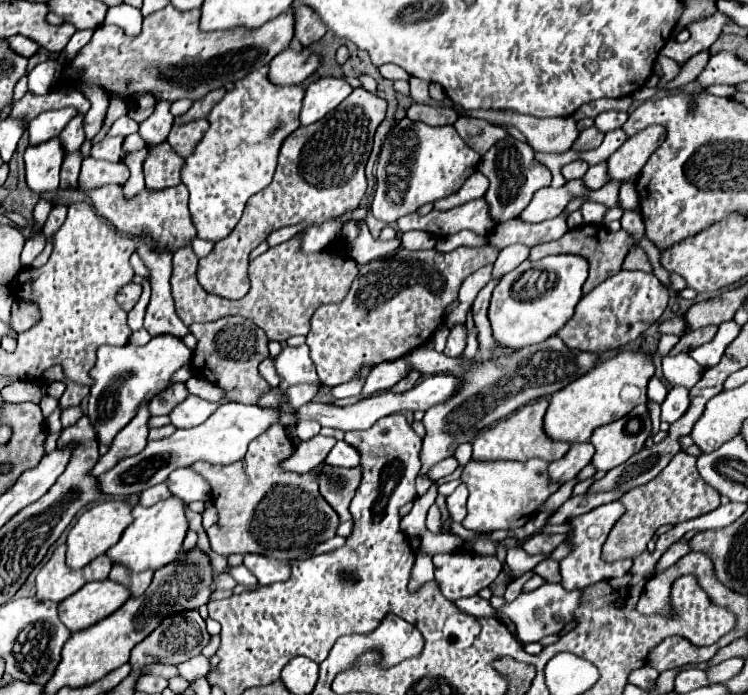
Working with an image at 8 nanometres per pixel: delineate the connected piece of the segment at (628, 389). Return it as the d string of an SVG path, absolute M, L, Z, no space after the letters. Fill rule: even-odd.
M624 351L612 359L598 363L592 371L572 381L550 397L544 415L544 431L554 441L586 443L596 427L618 421L628 415L636 405L646 403L646 385L654 375L654 363L644 353Z

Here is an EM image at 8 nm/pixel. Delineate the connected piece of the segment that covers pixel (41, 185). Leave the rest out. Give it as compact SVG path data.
M58 139L40 143L38 147L28 147L24 151L26 163L26 183L34 193L48 193L58 189L58 173L64 153Z

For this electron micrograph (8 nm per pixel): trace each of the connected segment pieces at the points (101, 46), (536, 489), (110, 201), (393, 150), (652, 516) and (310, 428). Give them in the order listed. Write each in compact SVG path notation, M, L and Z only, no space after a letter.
M166 5L164 9L144 17L142 31L136 37L126 35L124 29L116 25L98 27L92 39L68 65L78 75L64 77L62 83L58 87L52 87L46 95L34 95L26 91L24 97L12 105L8 117L22 121L22 125L28 125L42 111L62 107L74 107L80 115L86 115L86 111L90 109L90 101L82 91L84 85L102 87L110 95L110 99L126 99L130 103L134 103L140 93L150 93L156 99L168 101L176 101L182 97L196 101L202 99L202 95L224 87L226 81L236 83L250 71L268 65L280 51L288 47L290 39L294 37L292 9L258 29L206 33L198 29L198 19L200 9L178 11L172 5Z
M532 459L532 461L490 461L478 463L470 461L464 465L462 481L468 485L468 515L462 525L470 531L486 533L496 529L518 529L522 527L534 511L552 495L560 485L548 481L546 475L548 461Z
M104 185L90 195L90 203L94 205L96 213L108 219L118 231L134 237L136 241L150 243L158 251L178 251L178 247L188 247L196 239L194 223L188 211L188 191L186 185L168 187L166 191L148 191L142 189L134 197L126 197L122 185Z
M408 117L396 121L380 149L376 165L378 189L372 201L372 215L384 223L394 223L398 217L414 213L426 203L456 193L478 167L478 161L480 155L460 139L454 125L430 127L426 123L414 123Z
M680 451L678 455L674 455L672 463L668 463L668 467L658 473L650 483L624 493L620 503L626 507L626 513L612 527L604 543L602 559L606 563L614 563L620 559L636 559L646 551L646 545L654 537L658 527L688 521L716 509L720 505L720 493L714 491L714 487L710 487L708 483L704 483L696 467L696 457L688 455L686 451Z
M302 421L296 425L296 434L303 441L307 441L311 437L319 434L320 430L320 424L315 421Z

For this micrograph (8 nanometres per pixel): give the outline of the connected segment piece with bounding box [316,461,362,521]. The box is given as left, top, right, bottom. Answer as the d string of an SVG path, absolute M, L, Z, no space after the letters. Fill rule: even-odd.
M320 463L320 473L316 475L322 497L336 509L342 521L350 521L350 499L362 481L362 469L346 469L346 467L326 467Z

